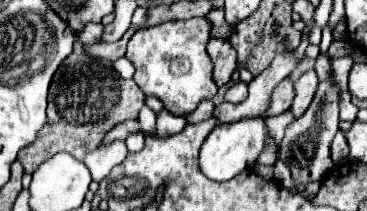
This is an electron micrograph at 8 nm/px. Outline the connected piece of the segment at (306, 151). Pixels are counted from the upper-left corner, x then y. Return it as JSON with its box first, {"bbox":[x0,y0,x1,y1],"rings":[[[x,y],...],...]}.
{"bbox":[279,77,339,183],"rings":[[[333,77],[329,81],[321,81],[317,87],[317,93],[305,111],[303,117],[295,119],[287,129],[285,137],[279,147],[279,159],[287,163],[293,179],[297,183],[311,183],[311,181],[323,181],[327,173],[335,167],[331,161],[331,141],[335,133],[339,131],[339,89],[333,83]]]}

